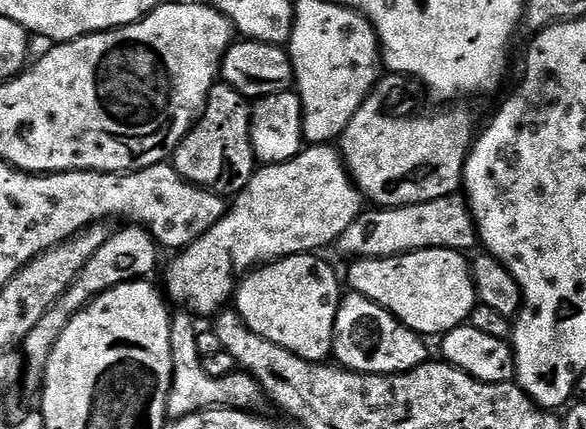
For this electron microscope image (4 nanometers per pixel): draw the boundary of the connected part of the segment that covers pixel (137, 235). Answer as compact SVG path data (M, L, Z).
M129 224L124 228L126 230L121 230L118 234L117 231L110 233L107 244L103 244L103 248L99 248L99 252L95 252L95 256L91 256L91 260L87 260L83 272L79 272L79 276L67 288L67 292L25 337L23 358L27 363L27 369L23 374L23 386L26 386L27 389L34 390L34 392L42 389L45 369L49 363L51 352L55 348L59 336L63 336L63 328L67 328L67 324L77 313L85 309L93 299L98 298L103 292L107 292L119 284L148 279L149 273L156 268L157 250L159 251L157 239L149 233L146 227Z

